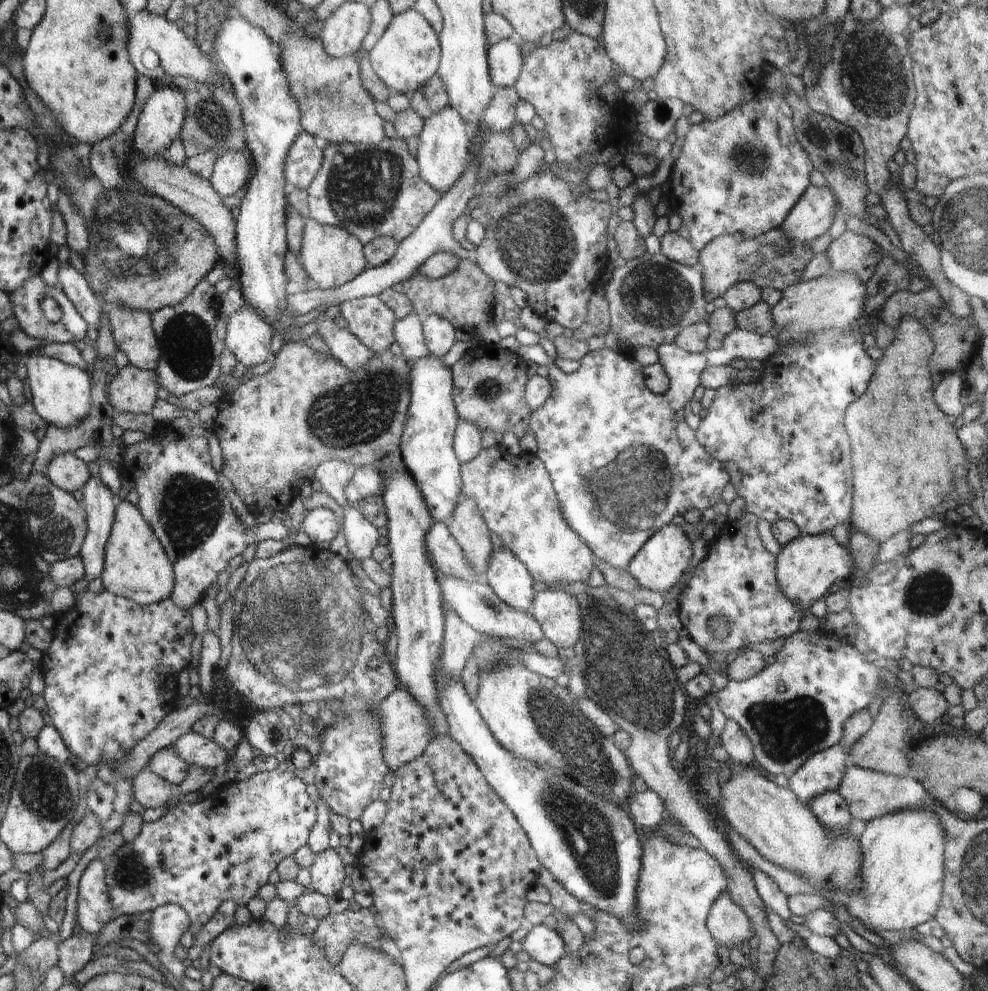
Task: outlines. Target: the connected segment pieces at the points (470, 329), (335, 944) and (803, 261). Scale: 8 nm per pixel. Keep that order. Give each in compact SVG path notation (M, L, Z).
M473 258L461 259L456 270L441 279L428 279L424 275L414 274L402 283L403 293L411 300L413 311L421 318L428 315L440 315L457 330L467 332L473 338L479 337L486 344L497 345L501 336L494 324L492 307L495 281L488 278Z
M361 908L358 911L347 909L340 913L328 913L328 916L318 921L318 927L312 935L316 946L324 951L327 959L336 967L351 944L361 944L384 952L380 948L382 933L375 912L372 909Z
M781 228L743 240L734 239L734 235L720 235L699 252L698 266L703 274L705 299L712 302L718 296L722 297L728 288L740 281L756 283L761 289L774 287L784 291L802 280L804 269L813 256L810 244L791 241Z

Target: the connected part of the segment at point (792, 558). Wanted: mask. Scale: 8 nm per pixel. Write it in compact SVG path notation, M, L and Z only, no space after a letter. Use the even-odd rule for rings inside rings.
M832 533L800 535L783 546L775 557L775 575L781 591L802 610L809 610L815 600L844 584L851 573L853 560L847 546L840 545Z

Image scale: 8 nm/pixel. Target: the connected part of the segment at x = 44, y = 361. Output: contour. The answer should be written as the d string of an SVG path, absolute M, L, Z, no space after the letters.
M29 354L29 357L27 377L30 380L36 412L48 426L52 425L59 429L77 427L91 411L90 376L85 370L64 364L64 361L52 357L34 354Z

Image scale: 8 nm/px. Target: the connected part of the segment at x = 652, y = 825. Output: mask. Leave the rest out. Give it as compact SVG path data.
M647 789L644 792L633 792L628 798L625 808L635 824L644 829L658 830L666 824L665 804L658 794Z

